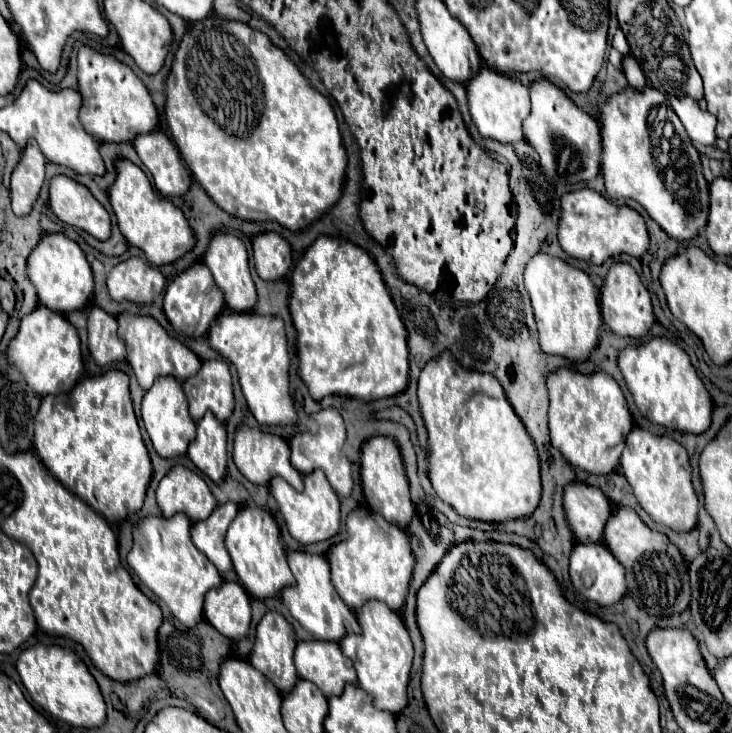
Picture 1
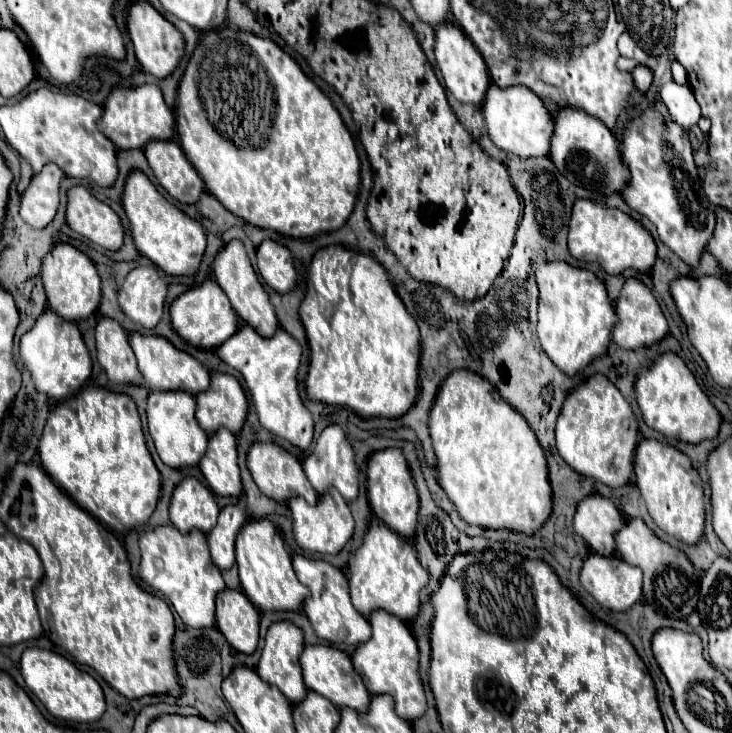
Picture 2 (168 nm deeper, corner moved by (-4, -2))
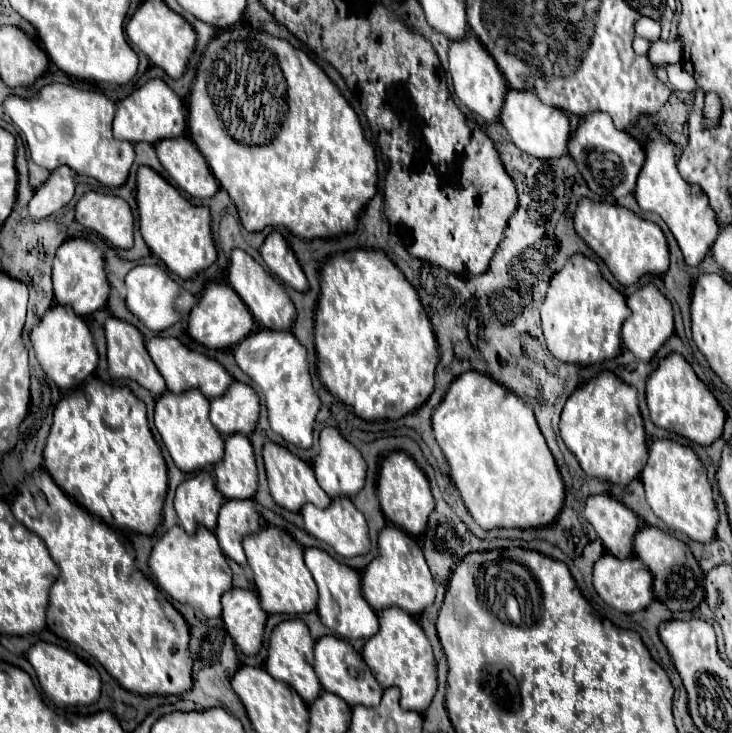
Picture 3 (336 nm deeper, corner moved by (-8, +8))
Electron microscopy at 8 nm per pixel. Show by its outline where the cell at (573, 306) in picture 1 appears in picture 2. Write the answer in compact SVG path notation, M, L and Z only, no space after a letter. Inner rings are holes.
M546 262L536 270L538 290L540 290L540 304L538 304L538 340L548 354L548 358L568 376L574 376L578 370L586 368L592 360L606 354L612 342L612 328L618 322L614 304L608 298L604 282L598 276L584 268L574 268L566 262Z

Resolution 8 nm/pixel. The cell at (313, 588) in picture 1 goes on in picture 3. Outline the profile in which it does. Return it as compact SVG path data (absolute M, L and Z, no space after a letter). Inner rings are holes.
M304 548L304 562L318 584L318 614L324 626L334 630L342 638L368 638L378 632L378 616L360 596L360 576L354 568L336 562L328 552L320 548Z

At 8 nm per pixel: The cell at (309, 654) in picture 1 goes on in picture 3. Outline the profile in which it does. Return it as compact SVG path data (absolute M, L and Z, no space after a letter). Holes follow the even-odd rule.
M322 636L314 644L314 670L324 690L338 694L344 698L350 706L376 706L382 698L382 688L372 676L370 668L364 664L362 656L344 640L336 636Z

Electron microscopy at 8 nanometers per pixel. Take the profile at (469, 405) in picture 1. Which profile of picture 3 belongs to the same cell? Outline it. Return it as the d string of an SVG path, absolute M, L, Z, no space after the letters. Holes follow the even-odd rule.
M476 370L460 374L448 388L444 400L432 416L434 436L450 464L450 476L470 510L472 518L484 528L538 528L548 526L560 514L564 502L564 484L554 456L538 428L530 404L512 390L496 384L490 376Z

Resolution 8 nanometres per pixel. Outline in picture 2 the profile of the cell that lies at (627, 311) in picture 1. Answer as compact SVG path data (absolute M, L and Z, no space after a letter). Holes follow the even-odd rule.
M628 278L624 282L620 298L616 300L616 314L618 314L618 324L614 328L614 342L620 348L626 348L626 350L648 348L660 342L668 334L668 322L660 310L660 304L656 302L654 294L636 278Z

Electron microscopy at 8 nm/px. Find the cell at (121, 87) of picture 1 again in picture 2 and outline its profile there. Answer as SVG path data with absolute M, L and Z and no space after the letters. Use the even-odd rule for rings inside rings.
M144 84L138 88L114 88L104 104L104 116L98 124L98 128L122 150L144 148L152 138L172 140L174 136L174 114L166 106L156 84Z

